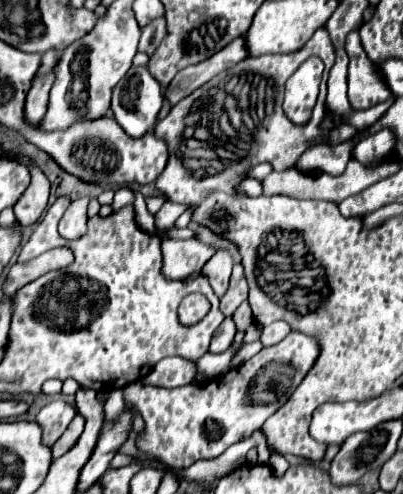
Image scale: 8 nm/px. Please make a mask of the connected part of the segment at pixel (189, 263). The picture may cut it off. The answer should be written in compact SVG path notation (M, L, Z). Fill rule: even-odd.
M165 240L163 242L163 276L167 280L185 280L199 272L203 264L215 254L211 246L189 240Z

